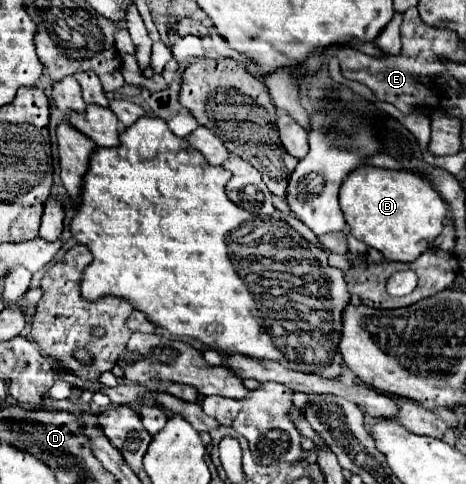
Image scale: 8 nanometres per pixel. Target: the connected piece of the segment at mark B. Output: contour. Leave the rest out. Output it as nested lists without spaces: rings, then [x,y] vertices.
[[[360,166],[348,174],[340,188],[340,206],[350,234],[378,250],[386,262],[414,262],[424,250],[432,248],[446,218],[446,202],[424,178],[374,166]]]

